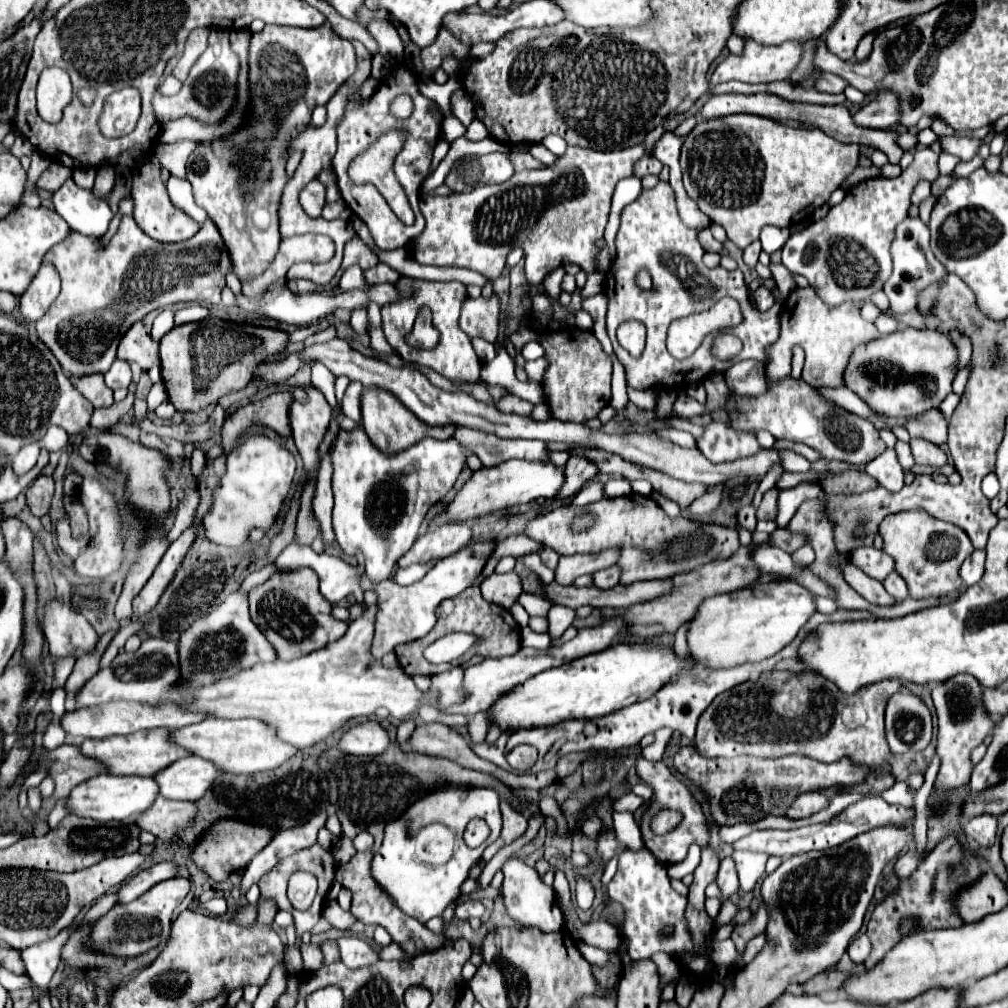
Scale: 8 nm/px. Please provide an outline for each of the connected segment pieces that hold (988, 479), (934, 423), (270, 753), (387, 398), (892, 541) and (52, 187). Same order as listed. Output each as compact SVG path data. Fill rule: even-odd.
M989 473L989 475L985 475L985 479L983 479L983 493L989 497L989 499L993 499L997 493L999 493L999 481L997 481L997 475L995 473Z
M931 409L921 417L913 417L905 423L905 429L911 437L919 437L931 441L935 445L947 443L947 419L941 415L939 409Z
M205 719L205 721L199 721L195 725L189 725L189 727L183 727L179 731L171 731L171 741L175 741L177 745L181 745L183 749L189 749L191 755L197 755L205 761L211 761L213 765L217 765L221 771L229 771L229 773L247 773L247 775L253 775L257 771L269 771L269 769L277 769L283 761L287 761L289 757L295 755L295 747L293 745L287 745L283 743L277 735L275 735L275 729L257 721L257 719L237 719L237 721L231 721L231 719Z
M365 389L363 401L361 401L361 411L363 411L361 421L363 421L363 429L365 429L367 437L385 455L393 455L393 453L401 453L403 449L409 449L417 441L421 441L421 437L449 439L453 435L453 425L431 427L431 425L423 423L409 409L405 409L405 405L401 405L401 401L397 401L397 397L393 397L391 393L387 393L383 389Z
M913 509L885 517L879 525L879 535L883 537L883 551L895 559L895 571L907 583L909 597L945 597L963 587L959 567L973 553L973 545L961 527Z
M53 161L51 167L41 175L41 179L37 181L37 185L41 189L49 191L49 193L55 193L65 183L65 179L69 179L69 177L71 177L71 171L67 167L63 167L61 163Z

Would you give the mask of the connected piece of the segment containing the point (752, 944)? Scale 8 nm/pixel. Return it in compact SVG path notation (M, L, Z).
M757 935L755 939L751 939L749 943L747 943L747 947L745 947L745 963L751 963L753 961L753 957L761 951L761 947L765 945L765 935Z

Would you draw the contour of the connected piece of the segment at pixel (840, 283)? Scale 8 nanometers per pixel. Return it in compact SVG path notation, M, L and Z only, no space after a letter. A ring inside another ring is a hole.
M931 147L915 149L913 163L899 177L893 177L893 179L875 177L875 179L867 179L867 181L855 185L853 191L847 191L845 199L839 205L833 205L829 209L825 219L815 221L815 223L807 225L803 231L793 233L789 237L789 241L781 249L783 265L791 273L803 275L809 281L809 285L817 291L817 295L825 301L825 305L829 305L829 307L841 305L845 301L867 301L867 299L871 299L871 295L875 291L881 291L885 281L889 279L889 273L891 273L889 247L891 247L891 241L895 237L897 223L901 223L907 217L909 205L911 205L911 201L909 201L911 189L915 187L915 183L919 179L927 179L927 181L937 179L937 175L939 175L937 161L939 161L939 153L935 153Z

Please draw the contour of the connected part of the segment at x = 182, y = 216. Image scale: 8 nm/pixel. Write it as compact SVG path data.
M145 157L139 163L139 167L135 169L131 201L133 201L133 217L135 217L137 225L155 241L161 241L161 243L185 241L185 239L191 239L201 227L195 219L191 219L185 211L177 209L171 203L167 187L161 181L161 163L157 161L157 157Z

